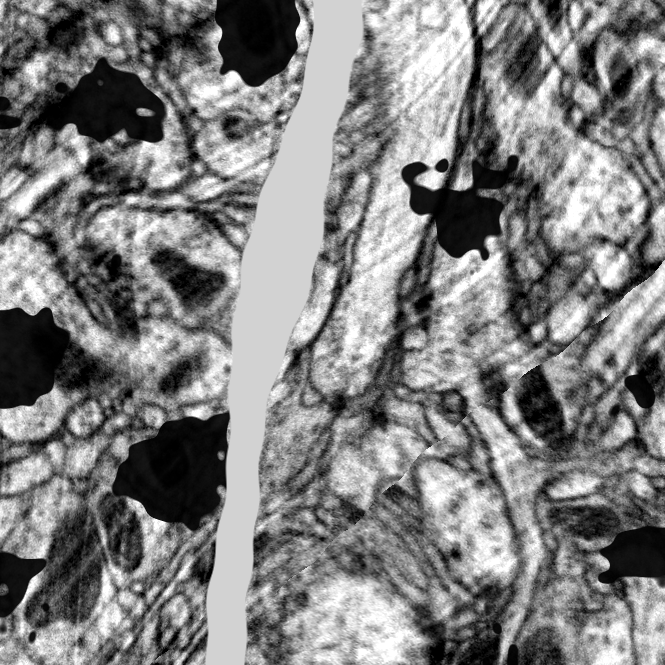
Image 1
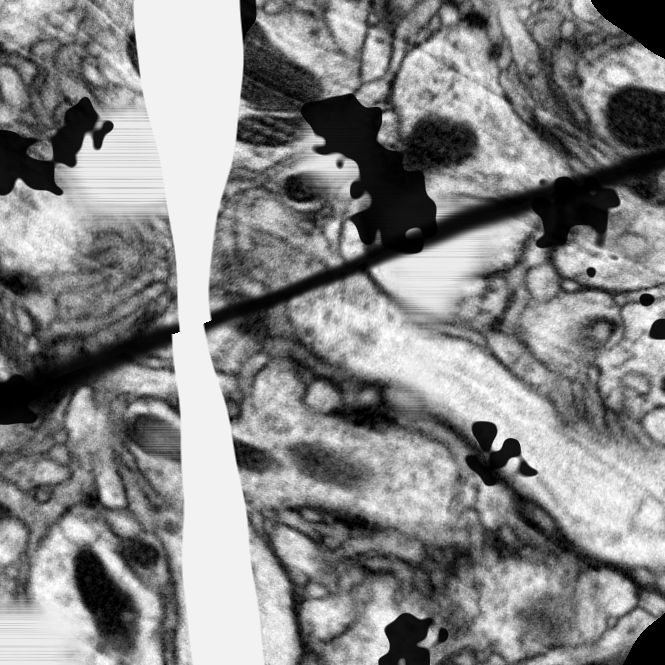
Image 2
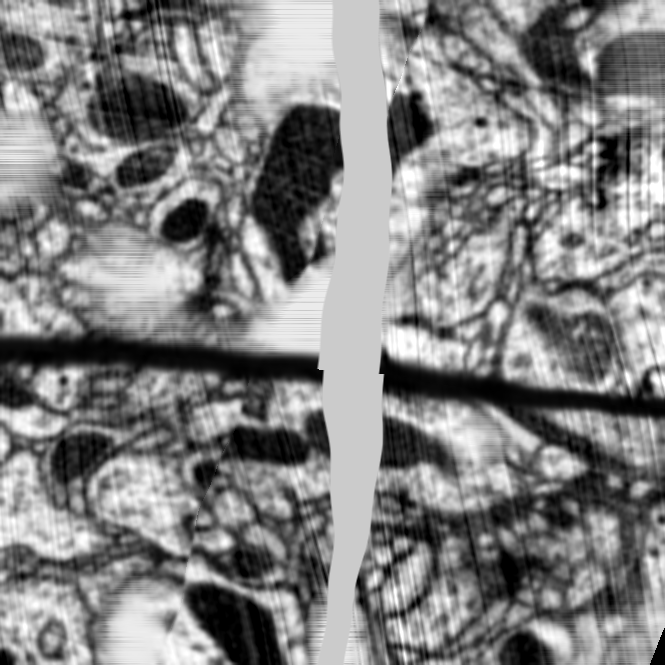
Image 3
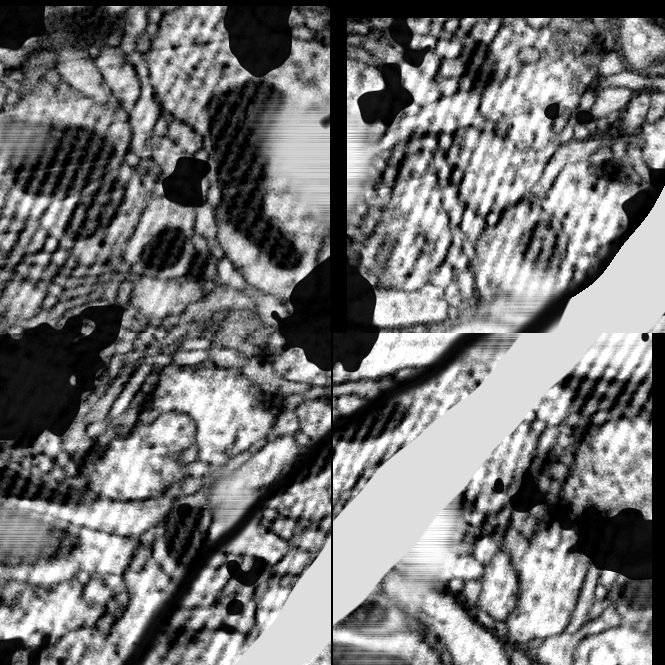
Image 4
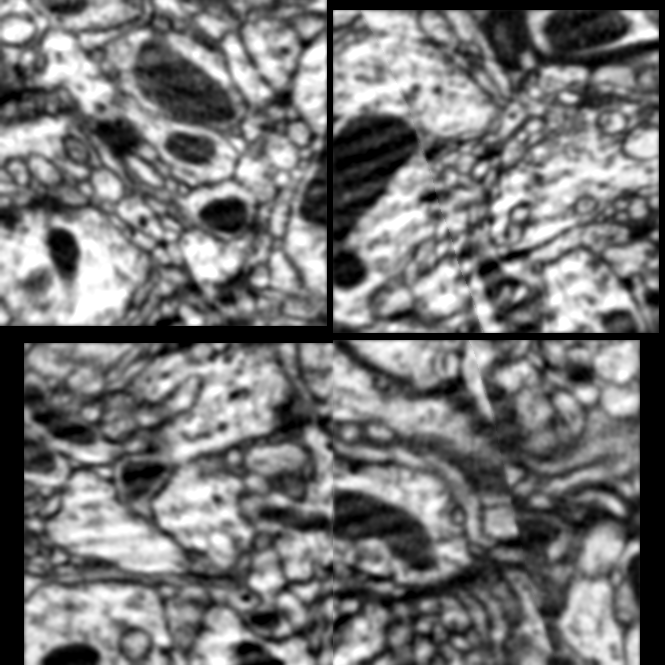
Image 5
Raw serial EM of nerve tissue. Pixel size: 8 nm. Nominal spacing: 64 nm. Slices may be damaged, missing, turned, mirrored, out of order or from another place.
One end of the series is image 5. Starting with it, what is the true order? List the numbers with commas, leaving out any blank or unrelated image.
5, 3, 4, 2, 1

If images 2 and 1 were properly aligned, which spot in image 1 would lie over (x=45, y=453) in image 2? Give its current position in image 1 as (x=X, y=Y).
(x=629, y=497)

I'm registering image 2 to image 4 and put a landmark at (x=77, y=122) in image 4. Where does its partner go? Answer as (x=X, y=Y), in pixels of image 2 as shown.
(x=310, y=67)

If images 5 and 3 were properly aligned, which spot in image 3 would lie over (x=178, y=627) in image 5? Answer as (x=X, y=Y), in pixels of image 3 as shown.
(x=100, y=606)

